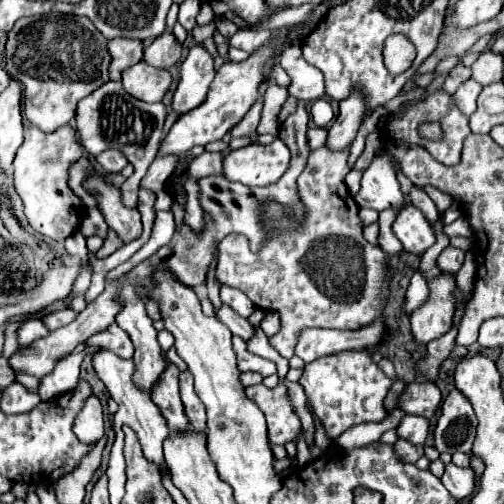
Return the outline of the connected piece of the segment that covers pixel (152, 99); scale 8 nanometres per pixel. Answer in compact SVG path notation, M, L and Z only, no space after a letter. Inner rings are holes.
M139 61L137 65L123 71L121 81L131 97L145 103L157 103L171 85L171 75L165 69L157 69L145 61Z

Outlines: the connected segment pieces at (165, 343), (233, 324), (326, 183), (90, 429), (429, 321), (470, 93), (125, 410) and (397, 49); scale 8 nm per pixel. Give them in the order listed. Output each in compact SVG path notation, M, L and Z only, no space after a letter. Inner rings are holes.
M161 330L158 332L158 341L161 345L162 355L165 357L165 361L170 363L170 361L166 357L166 352L174 345L174 337L167 330Z
M223 305L219 311L217 311L217 319L221 323L225 323L229 327L229 331L233 335L239 335L243 341L251 341L251 337L255 335L255 327L245 319L245 317L239 317L233 309L229 309L227 305Z
M319 147L311 151L305 171L297 179L299 199L307 209L305 221L301 226L293 220L292 214L280 203L268 201L260 207L261 225L273 229L267 243L257 253L251 253L249 241L243 235L229 235L219 243L217 253L217 269L215 275L229 287L243 291L257 309L277 311L281 315L281 329L273 337L269 337L271 347L283 357L291 359L295 355L295 345L299 341L299 333L309 327L333 327L333 329L361 329L381 317L389 299L389 279L391 271L387 265L387 255L379 245L369 243L363 237L363 223L359 217L359 207L351 197L345 175L349 149L341 153L331 153L327 147Z
M95 395L85 401L83 411L75 419L73 431L83 443L97 443L104 435L103 407Z
M439 273L429 281L427 301L411 313L411 329L417 343L427 345L431 339L445 335L451 329L455 313L455 275Z
M469 79L469 81L465 81L465 83L455 91L453 101L455 101L455 105L459 107L459 111L461 111L465 117L471 117L471 115L475 113L475 109L477 109L477 97L479 97L481 89L483 89L483 87L481 87L477 81Z
M101 349L93 355L93 369L95 369L97 377L105 383L105 387L107 387L109 395L113 397L113 401L119 405L119 411L115 413L115 423L129 425L137 433L137 437L141 441L141 447L143 447L143 455L147 457L147 461L153 461L153 465L157 465L157 469L163 475L169 475L161 445L171 435L171 431L169 431L167 421L163 419L159 407L151 401L151 395L133 385L133 381L131 381L131 375L133 375L133 369L135 369L133 361L125 361L121 357L117 357L115 353L111 353L109 349Z
M395 33L387 37L383 47L383 61L391 75L401 75L411 67L411 61L415 59L415 45L401 33Z

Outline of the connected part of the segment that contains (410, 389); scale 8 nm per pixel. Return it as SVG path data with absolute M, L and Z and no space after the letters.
M407 383L399 399L399 407L405 413L421 415L427 419L431 419L437 413L439 405L441 405L441 391L433 383Z

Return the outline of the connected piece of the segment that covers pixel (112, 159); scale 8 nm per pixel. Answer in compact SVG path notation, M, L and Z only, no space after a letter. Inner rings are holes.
M107 149L107 153L99 153L95 161L105 173L119 173L127 165L127 157L123 157L123 153L119 153L117 149Z

